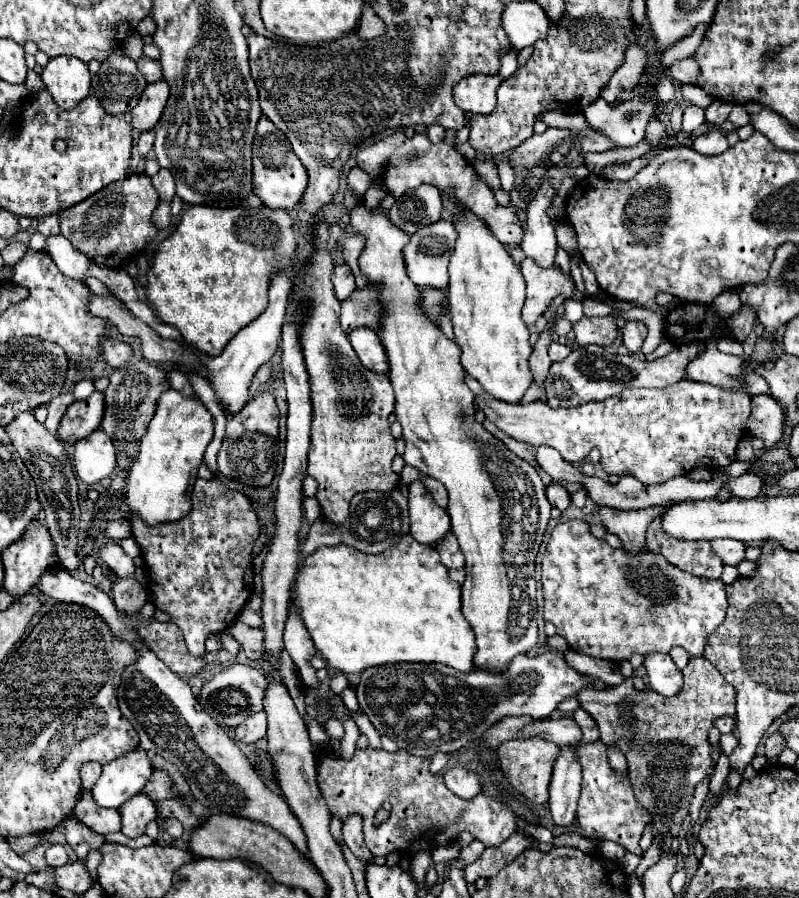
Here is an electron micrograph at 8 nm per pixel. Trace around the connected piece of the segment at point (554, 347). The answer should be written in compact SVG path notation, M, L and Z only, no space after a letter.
M552 343L552 345L548 347L548 355L550 355L552 361L562 361L564 357L568 357L570 351L572 351L572 349L570 349L568 345L560 345L560 343Z

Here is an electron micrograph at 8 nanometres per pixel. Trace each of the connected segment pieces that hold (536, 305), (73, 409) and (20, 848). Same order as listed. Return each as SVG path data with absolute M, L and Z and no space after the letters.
M532 259L520 263L520 271L526 279L526 301L522 307L522 321L532 327L540 315L548 309L554 297L564 293L568 299L576 291L572 277L566 277L560 267L542 269Z
M94 391L88 399L74 401L68 407L58 427L58 437L68 443L80 441L100 427L102 415L104 415L104 395Z
M34 835L8 837L8 843L10 843L10 847L12 847L12 849L14 849L18 855L22 855L22 853L26 853L26 851L30 851L30 849L34 849L34 847L36 847L38 837L34 837Z

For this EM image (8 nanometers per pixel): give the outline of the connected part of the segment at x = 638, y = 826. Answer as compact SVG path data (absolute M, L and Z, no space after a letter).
M602 741L576 745L576 755L582 765L582 791L578 799L578 823L586 837L602 839L602 841L614 841L628 851L643 856L638 841L642 837L644 827L648 825L648 811L640 807L632 785L628 777L621 777L609 764L606 757L606 745Z

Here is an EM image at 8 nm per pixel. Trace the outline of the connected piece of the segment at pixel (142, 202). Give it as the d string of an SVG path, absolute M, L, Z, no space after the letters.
M132 173L130 177L100 189L90 199L64 209L60 213L62 235L92 263L116 269L120 267L124 257L130 257L134 251L146 249L146 245L158 237L158 229L152 225L152 213L156 207L158 195L152 187L150 177L144 173Z

